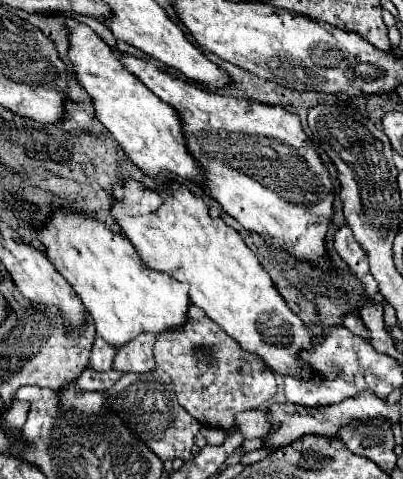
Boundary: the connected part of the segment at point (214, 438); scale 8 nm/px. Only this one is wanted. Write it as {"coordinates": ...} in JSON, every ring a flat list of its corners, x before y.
{"coordinates":[[201,426,201,430,199,430,199,432,205,436,207,444,223,444,223,442,225,442,225,436,227,436,223,430,209,428,209,426]]}

